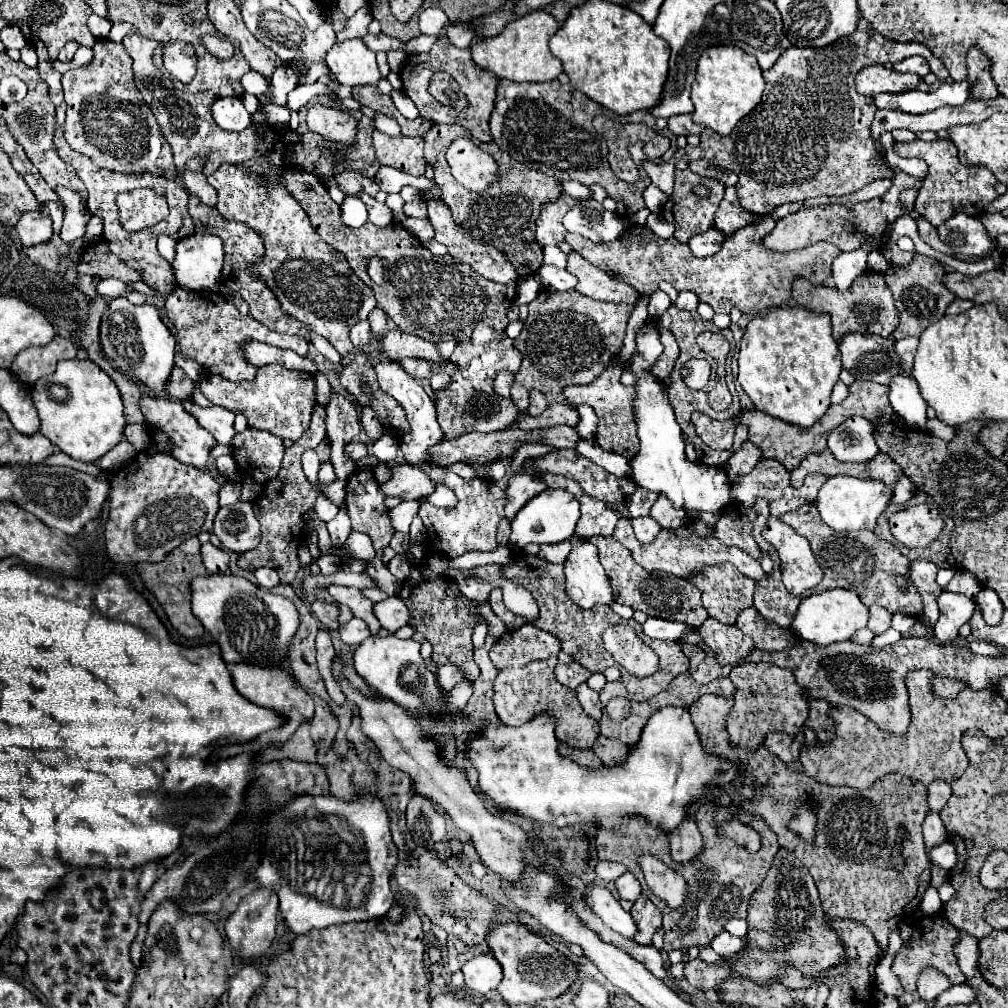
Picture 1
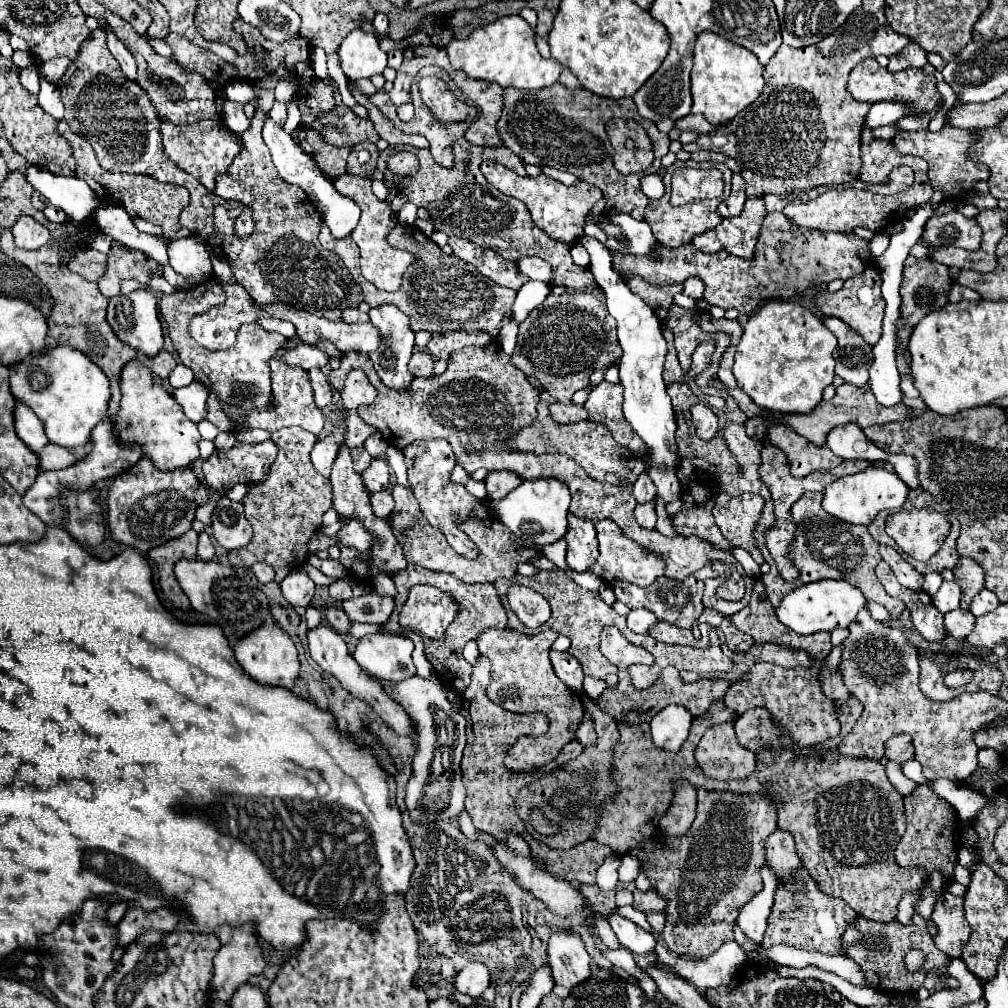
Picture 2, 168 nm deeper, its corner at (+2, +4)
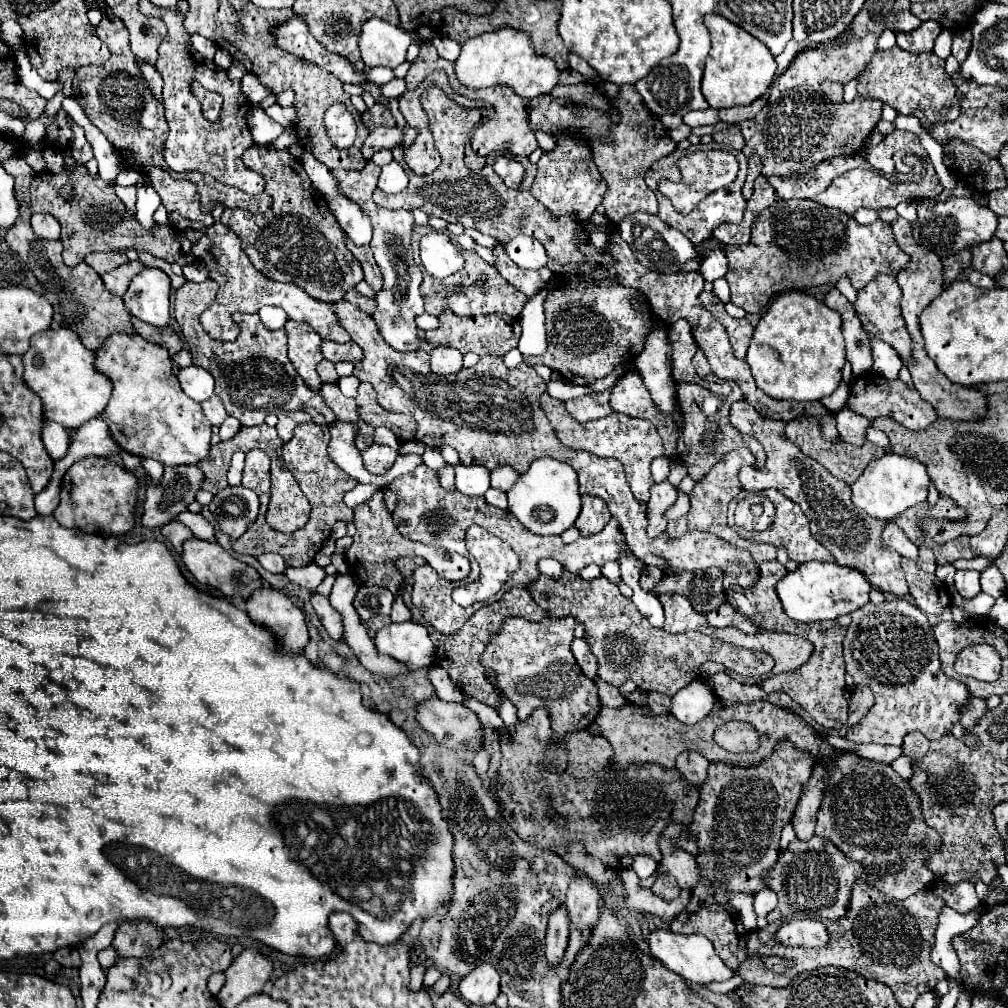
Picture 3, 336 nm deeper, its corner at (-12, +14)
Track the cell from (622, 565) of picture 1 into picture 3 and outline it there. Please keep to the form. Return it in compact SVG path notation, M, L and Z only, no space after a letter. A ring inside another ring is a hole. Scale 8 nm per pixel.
M704 569L704 571L666 571L662 579L652 587L650 593L678 593L690 599L694 611L708 613L718 607L722 597L722 569Z

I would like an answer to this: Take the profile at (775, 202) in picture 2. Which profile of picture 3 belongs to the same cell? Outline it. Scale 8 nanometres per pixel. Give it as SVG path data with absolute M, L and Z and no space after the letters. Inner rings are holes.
M842 155L821 162L813 172L792 177L770 176L768 183L776 189L778 197L784 201L808 199L824 191L830 185L830 179L855 168L871 169L872 166L866 163L864 157Z

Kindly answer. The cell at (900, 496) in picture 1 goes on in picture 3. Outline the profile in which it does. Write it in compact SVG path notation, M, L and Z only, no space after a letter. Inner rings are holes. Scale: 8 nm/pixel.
M870 426L868 428L867 439L881 446L886 452L891 452L890 441L884 432Z

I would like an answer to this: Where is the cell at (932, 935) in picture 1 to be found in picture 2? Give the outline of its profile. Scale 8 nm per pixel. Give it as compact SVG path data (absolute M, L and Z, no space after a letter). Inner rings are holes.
M916 913L912 915L910 925L902 925L896 919L890 923L878 923L878 921L866 919L866 917L856 917L842 935L842 949L844 949L846 957L850 957L852 961L856 961L860 965L866 983L882 993L914 995L922 987L928 971L938 969L946 963L946 955L934 947L934 941L926 931L924 919ZM910 949L920 949L926 957L924 965L916 973L908 971L906 963L904 963L904 955Z

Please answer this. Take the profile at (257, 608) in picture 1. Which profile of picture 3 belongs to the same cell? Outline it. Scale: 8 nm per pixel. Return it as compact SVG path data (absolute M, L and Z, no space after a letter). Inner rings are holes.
M190 539L190 541L186 541L184 543L184 551L182 551L182 561L184 561L184 565L188 567L188 571L196 577L196 581L202 587L216 589L226 599L238 597L242 601L248 601L250 593L258 587L258 581L262 581L260 573L254 567L238 561L226 549L222 549L218 543L212 543L212 541L202 541L202 539ZM252 583L256 583L256 585L252 587Z

